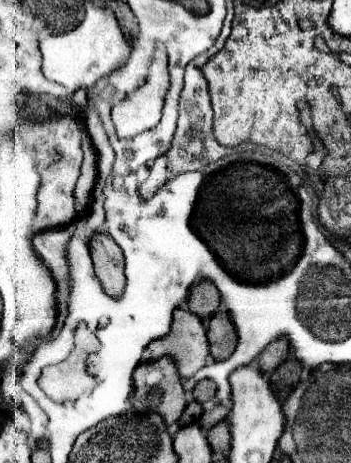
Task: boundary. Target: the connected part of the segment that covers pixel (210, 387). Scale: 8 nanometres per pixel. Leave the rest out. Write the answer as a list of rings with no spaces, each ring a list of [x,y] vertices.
[[[204,379],[194,387],[194,397],[202,405],[208,405],[214,395],[216,395],[216,383],[210,381],[210,379]]]

